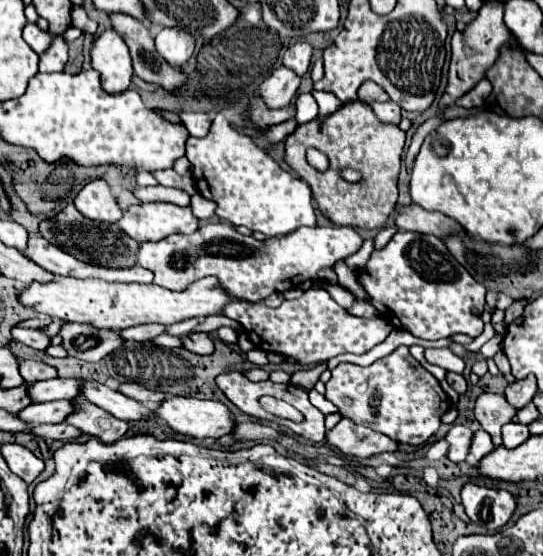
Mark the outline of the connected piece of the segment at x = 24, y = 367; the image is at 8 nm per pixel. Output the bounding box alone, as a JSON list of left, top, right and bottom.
[20,361,56,383]

